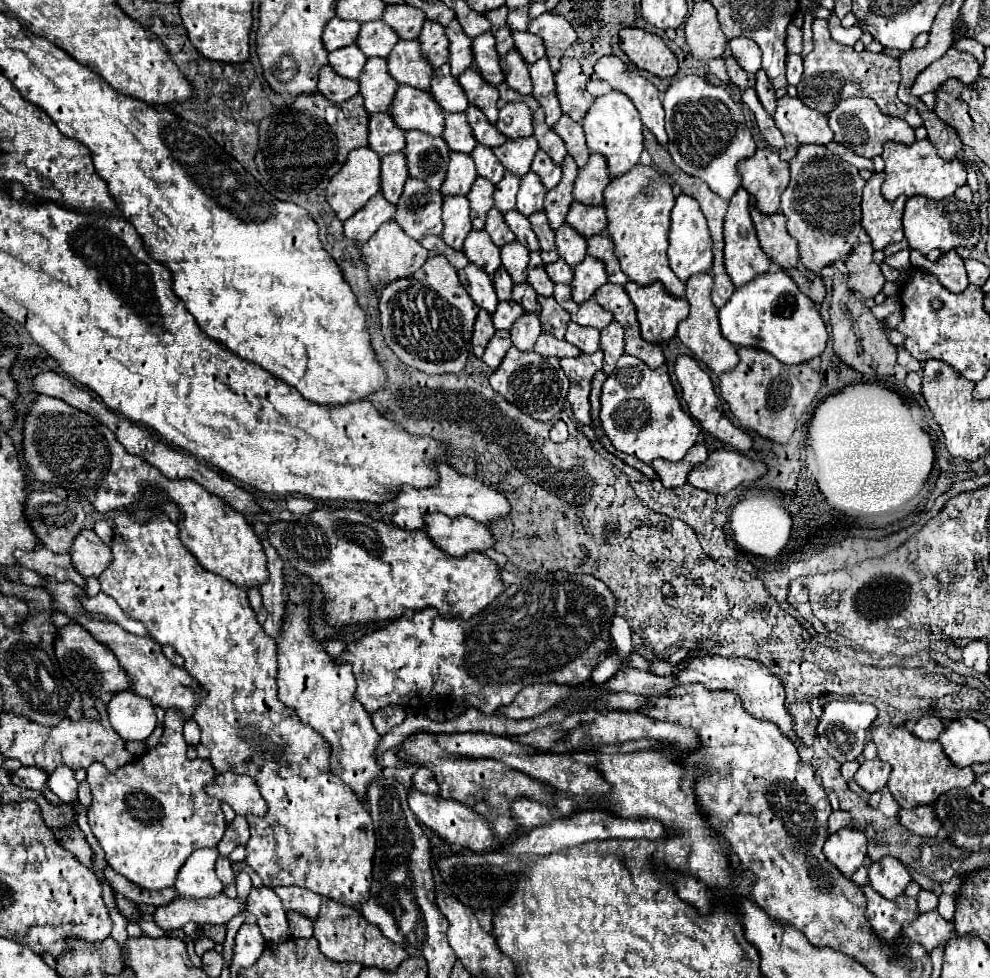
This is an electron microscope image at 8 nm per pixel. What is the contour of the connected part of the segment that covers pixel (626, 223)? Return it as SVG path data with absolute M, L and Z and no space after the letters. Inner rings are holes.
M636 164L624 176L614 178L604 190L604 208L608 214L606 232L614 242L614 254L622 272L640 286L662 282L668 294L684 296L686 286L676 278L676 274L672 274L666 258L672 206L672 186L658 174L654 166Z

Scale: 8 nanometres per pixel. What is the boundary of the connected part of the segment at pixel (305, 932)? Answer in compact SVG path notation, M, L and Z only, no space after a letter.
M288 912L288 924L292 930L292 936L300 938L312 938L314 936L314 922L298 912Z

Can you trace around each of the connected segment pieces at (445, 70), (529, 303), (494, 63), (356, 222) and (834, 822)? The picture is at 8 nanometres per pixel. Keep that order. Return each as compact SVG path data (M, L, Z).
M444 64L438 70L432 72L430 82L430 94L436 100L436 104L446 112L464 112L468 108L466 94L458 80L450 74L450 66Z
M516 284L512 290L512 300L524 308L524 312L540 312L540 304L536 302L536 292L530 284Z
M490 32L480 34L472 40L472 54L474 54L474 64L480 72L480 76L492 84L498 86L504 82L504 74L498 64L498 52L494 48L494 36Z
M376 194L364 210L358 210L352 218L344 222L344 236L354 242L366 242L382 222L390 220L396 212L396 206L390 204L382 194Z
M844 810L832 812L832 814L830 814L830 818L828 818L828 834L834 834L836 830L846 828L850 822L852 822L852 818L850 818L850 814L848 814L848 812L844 812Z

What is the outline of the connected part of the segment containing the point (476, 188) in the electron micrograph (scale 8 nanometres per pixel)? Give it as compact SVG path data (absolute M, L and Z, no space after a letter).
M476 178L472 184L472 190L468 192L470 200L470 218L472 218L472 228L482 230L486 222L486 212L494 206L492 200L494 194L494 184L488 182L486 178Z

